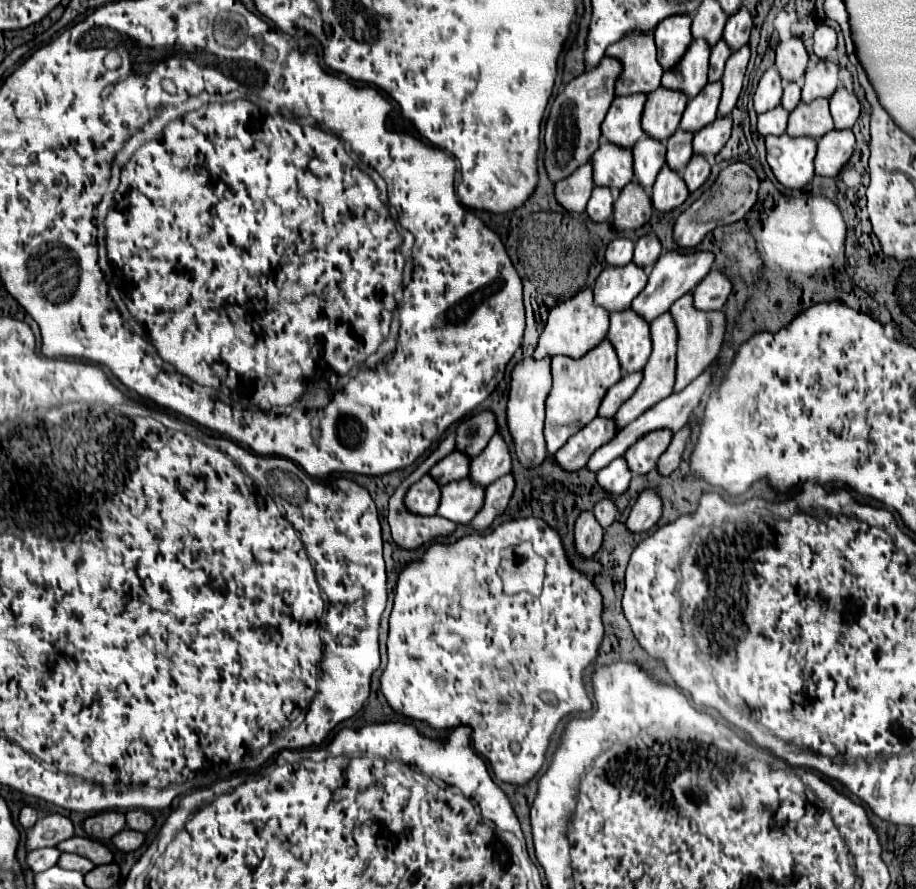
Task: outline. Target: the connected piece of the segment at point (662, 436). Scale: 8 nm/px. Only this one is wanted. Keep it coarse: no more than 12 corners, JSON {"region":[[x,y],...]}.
{"region":[[672,430],[648,432],[624,454],[632,472],[654,470]]}

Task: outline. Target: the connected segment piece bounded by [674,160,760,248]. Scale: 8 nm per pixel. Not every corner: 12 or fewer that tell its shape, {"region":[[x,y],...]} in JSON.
{"region":[[728,164],[678,216],[674,240],[694,248],[758,202],[750,164]]}

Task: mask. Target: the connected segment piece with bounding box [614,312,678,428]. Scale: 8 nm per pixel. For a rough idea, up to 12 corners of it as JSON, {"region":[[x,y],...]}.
{"region":[[670,312],[650,324],[644,378],[616,412],[618,428],[674,392],[678,330]]}

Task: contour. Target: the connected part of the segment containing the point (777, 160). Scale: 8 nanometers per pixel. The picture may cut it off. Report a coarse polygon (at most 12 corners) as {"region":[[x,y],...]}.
{"region":[[766,136],[768,164],[780,184],[812,180],[814,138]]}

